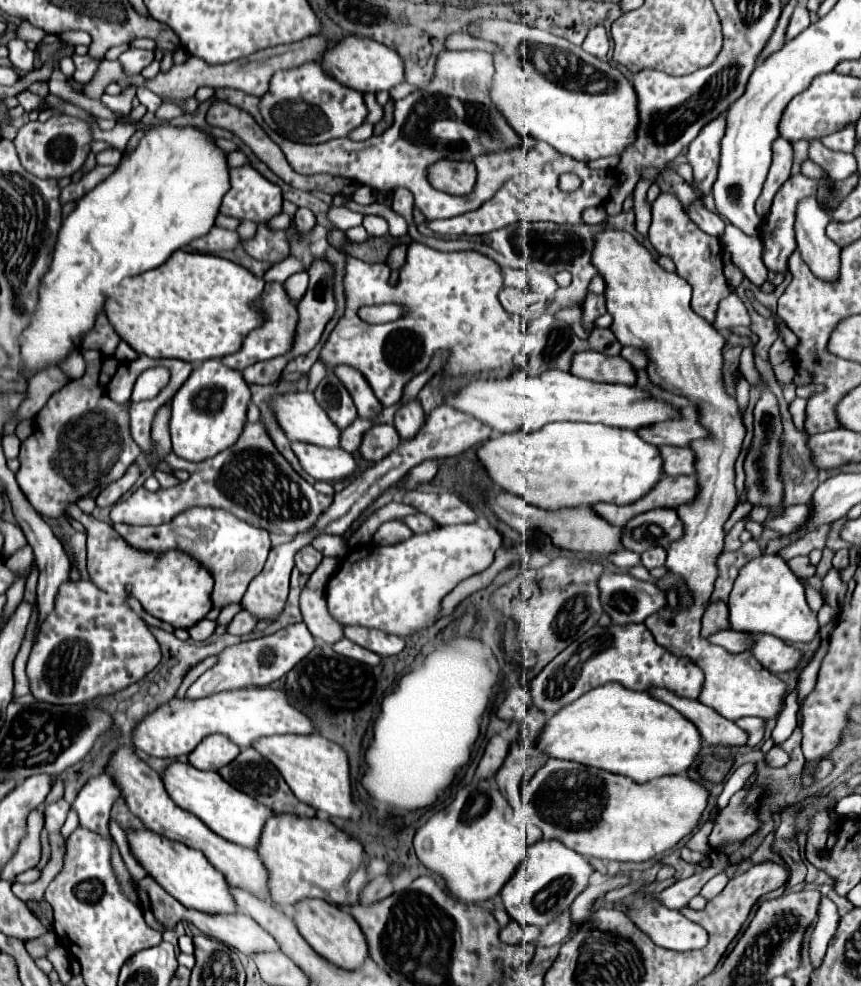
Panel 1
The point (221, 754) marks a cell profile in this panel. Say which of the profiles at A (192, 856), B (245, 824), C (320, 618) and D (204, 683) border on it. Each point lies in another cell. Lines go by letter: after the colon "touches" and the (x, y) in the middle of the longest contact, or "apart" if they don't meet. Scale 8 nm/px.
A: apart
B: touches (199, 768)
C: apart
D: apart

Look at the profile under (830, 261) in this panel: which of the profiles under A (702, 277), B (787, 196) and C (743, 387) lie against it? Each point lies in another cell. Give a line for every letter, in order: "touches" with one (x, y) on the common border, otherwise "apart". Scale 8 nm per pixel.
A: apart
B: touches (793, 217)
C: apart

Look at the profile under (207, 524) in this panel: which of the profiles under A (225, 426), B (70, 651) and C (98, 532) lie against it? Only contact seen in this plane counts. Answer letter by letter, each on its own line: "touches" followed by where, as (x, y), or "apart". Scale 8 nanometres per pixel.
A: apart
B: apart
C: touches (167, 550)

